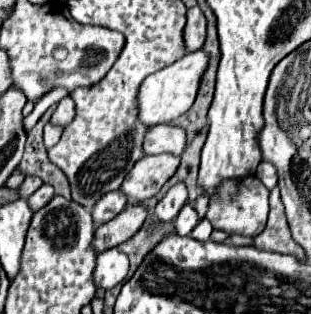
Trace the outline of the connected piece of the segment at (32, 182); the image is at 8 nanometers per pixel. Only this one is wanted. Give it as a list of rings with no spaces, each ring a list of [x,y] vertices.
[[[25,177],[25,181],[23,181],[23,185],[19,187],[19,191],[21,191],[21,197],[25,199],[25,197],[29,197],[35,189],[39,189],[43,185],[43,181],[39,179],[39,177]]]

